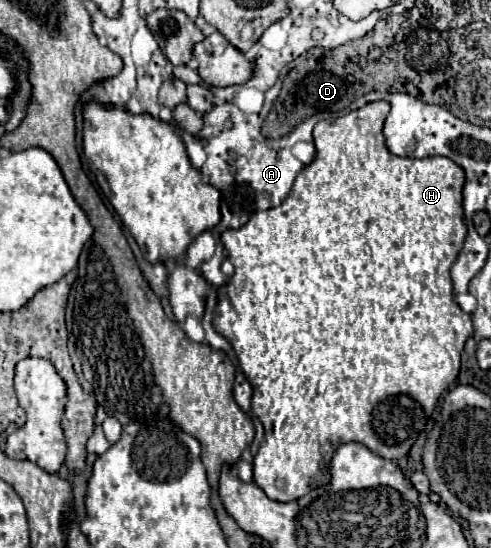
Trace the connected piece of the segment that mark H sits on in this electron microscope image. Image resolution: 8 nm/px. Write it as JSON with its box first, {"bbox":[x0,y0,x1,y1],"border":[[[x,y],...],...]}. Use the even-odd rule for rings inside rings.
{"bbox":[213,100,473,502],"border":[[[379,100],[379,102],[365,104],[363,108],[359,108],[359,110],[355,110],[355,112],[349,112],[347,116],[341,116],[341,118],[335,118],[335,120],[321,120],[321,122],[313,128],[313,138],[315,138],[317,156],[315,156],[315,160],[313,160],[311,164],[307,164],[307,166],[299,172],[299,176],[297,176],[297,180],[295,180],[295,184],[293,184],[293,190],[291,190],[291,194],[285,198],[285,202],[283,202],[281,206],[277,206],[277,208],[271,208],[271,210],[265,210],[265,212],[255,212],[255,216],[251,216],[245,226],[237,228],[237,230],[227,230],[227,232],[221,234],[221,242],[223,242],[225,250],[227,250],[227,254],[229,254],[229,260],[231,260],[233,266],[235,266],[235,274],[231,276],[229,284],[219,290],[219,302],[217,302],[215,312],[213,312],[213,328],[215,328],[221,336],[225,336],[225,338],[231,342],[231,346],[235,348],[235,354],[237,354],[237,358],[239,358],[239,366],[241,366],[245,378],[249,380],[249,384],[251,384],[251,388],[253,388],[251,410],[253,410],[253,414],[255,414],[255,416],[263,422],[263,426],[265,426],[265,438],[263,438],[263,442],[261,442],[261,446],[259,446],[259,452],[257,452],[257,456],[255,456],[255,460],[253,460],[253,478],[255,478],[255,484],[257,484],[271,500],[277,500],[277,502],[293,502],[293,500],[305,496],[315,482],[327,484],[329,478],[331,478],[329,472],[327,472],[327,470],[329,470],[329,462],[331,462],[331,456],[335,454],[335,450],[337,450],[339,444],[359,442],[359,444],[365,444],[373,454],[377,454],[377,456],[381,456],[381,458],[387,458],[387,460],[401,460],[401,458],[405,458],[405,456],[409,454],[411,446],[415,444],[419,432],[425,428],[429,416],[433,414],[439,396],[443,394],[443,390],[445,390],[451,382],[455,382],[455,378],[457,378],[457,374],[460,372],[460,358],[461,352],[463,352],[463,346],[465,346],[465,340],[473,334],[471,316],[465,314],[465,312],[459,308],[459,304],[455,302],[453,284],[451,284],[451,276],[449,276],[449,270],[451,270],[451,266],[453,266],[453,262],[455,262],[459,250],[463,248],[463,240],[465,240],[465,234],[467,234],[465,216],[463,216],[463,198],[461,198],[461,190],[463,190],[463,184],[465,184],[465,172],[463,172],[463,168],[457,166],[453,160],[441,158],[441,156],[417,160],[417,158],[399,158],[399,156],[391,154],[391,152],[387,150],[387,146],[385,146],[385,140],[383,140],[383,124],[385,124],[387,114],[389,114],[389,102]],[[277,480],[283,480],[283,482],[285,482],[285,488],[283,488],[283,490],[279,490],[279,488],[275,486]]]}

